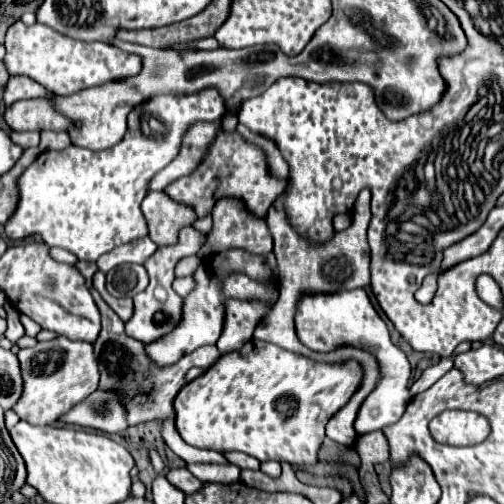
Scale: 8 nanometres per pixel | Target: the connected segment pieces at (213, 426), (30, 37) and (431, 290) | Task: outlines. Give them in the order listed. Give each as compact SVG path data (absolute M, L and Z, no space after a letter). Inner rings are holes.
M251 339L239 351L221 355L213 367L179 391L175 399L177 431L185 443L199 449L241 451L259 461L285 461L291 467L309 467L317 463L327 421L357 393L361 381L363 369L359 361L319 363L273 343Z
M15 21L5 33L5 65L9 75L27 75L39 81L47 91L57 95L77 93L83 87L93 87L107 83L111 79L121 79L127 75L137 75L141 71L141 57L127 53L109 43L83 43L71 37L65 37L41 23L31 27Z
M427 275L425 281L423 281L423 285L417 289L415 299L417 299L419 303L429 303L429 301L433 299L433 295L435 295L435 289L437 289L435 275Z

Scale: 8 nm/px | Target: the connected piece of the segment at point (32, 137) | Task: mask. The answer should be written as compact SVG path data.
M13 131L13 133L11 133L11 139L13 139L17 145L21 145L23 149L27 149L27 147L37 147L37 145L39 145L39 133L17 133L17 131Z

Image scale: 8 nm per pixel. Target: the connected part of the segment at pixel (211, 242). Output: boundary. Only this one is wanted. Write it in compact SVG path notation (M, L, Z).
M223 197L223 201L217 201L217 205L213 209L213 229L211 229L211 233L207 233L207 243L201 249L199 257L203 259L211 253L227 251L231 247L239 247L249 253L269 253L273 249L273 237L271 237L265 217L251 217L247 213L247 209L243 209L241 201L231 201L231 197L227 197L227 199Z

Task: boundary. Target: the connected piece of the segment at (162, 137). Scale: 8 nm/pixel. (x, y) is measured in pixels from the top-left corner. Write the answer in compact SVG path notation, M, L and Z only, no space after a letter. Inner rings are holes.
M203 89L199 93L181 97L153 97L147 103L135 107L129 113L129 129L115 147L105 151L89 151L71 145L63 151L41 153L19 177L19 201L15 213L5 223L5 233L9 239L23 239L27 235L41 235L41 239L51 247L63 247L75 253L83 261L97 261L103 253L131 243L135 239L147 237L147 221L141 211L141 203L149 193L151 179L167 167L181 151L183 135L197 121L216 121L225 113L223 99L215 89Z

